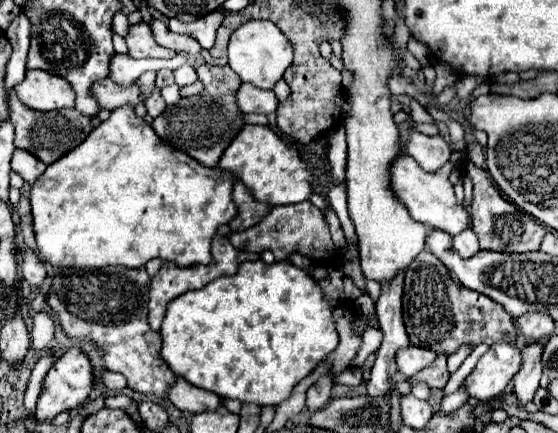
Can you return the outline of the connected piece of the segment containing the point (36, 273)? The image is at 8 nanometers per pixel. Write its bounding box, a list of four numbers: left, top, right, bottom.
[22,250,46,288]

